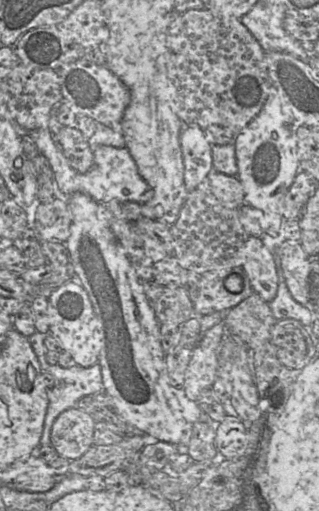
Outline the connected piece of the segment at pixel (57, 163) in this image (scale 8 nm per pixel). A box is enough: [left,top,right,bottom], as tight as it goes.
[27,127,149,202]

